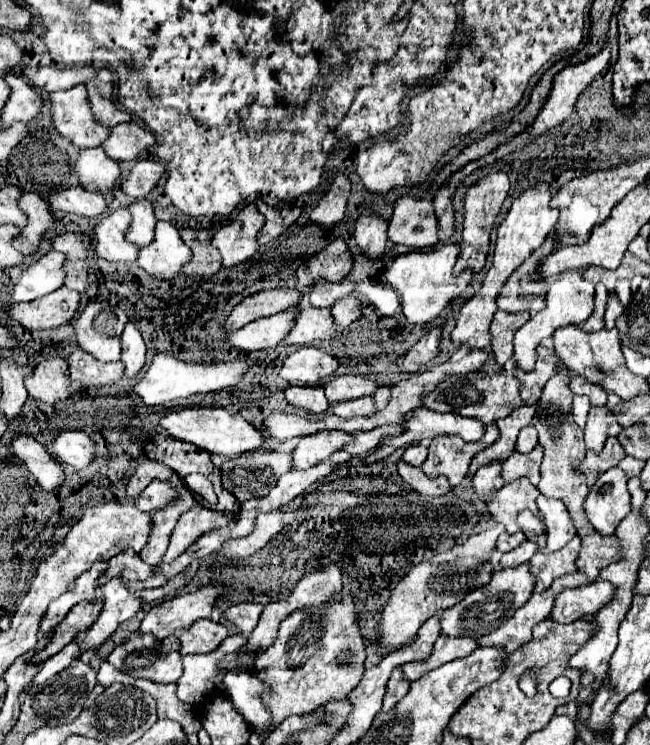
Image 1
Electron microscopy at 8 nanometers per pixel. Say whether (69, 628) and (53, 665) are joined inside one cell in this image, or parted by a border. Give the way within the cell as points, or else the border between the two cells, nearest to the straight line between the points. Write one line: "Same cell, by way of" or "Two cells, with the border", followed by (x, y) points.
Two cells, with the border (39, 664), (47, 661), (47, 658), (58, 654), (67, 644), (70, 644), (76, 637), (81, 636)

